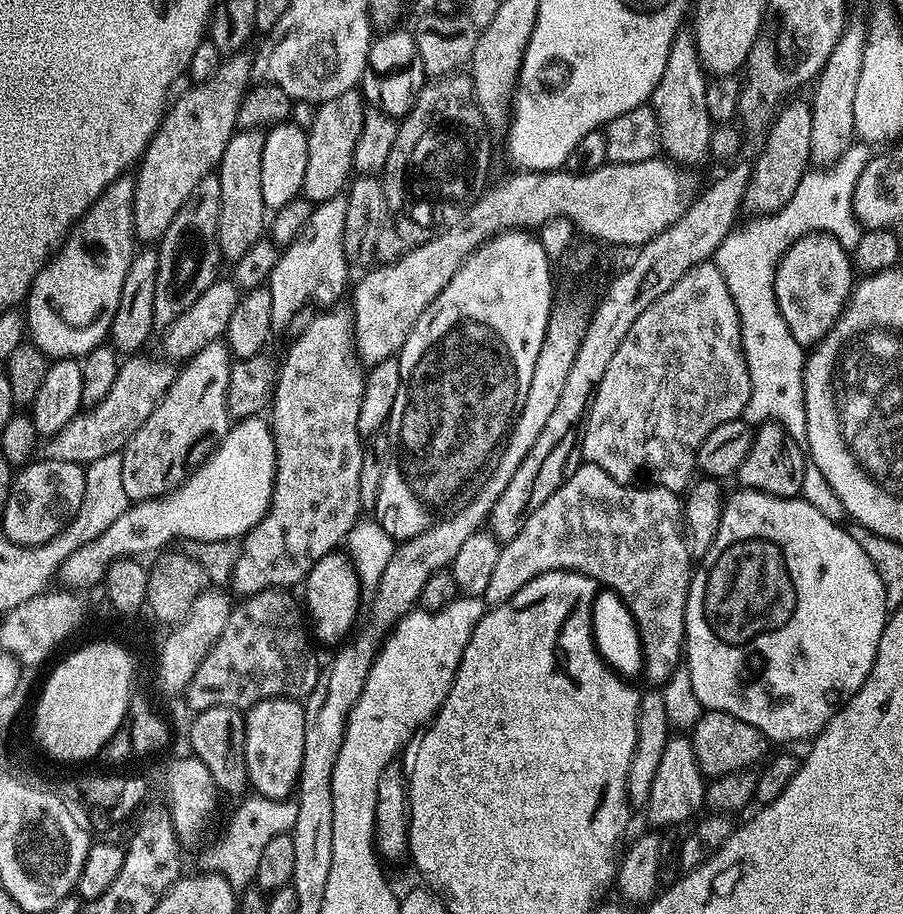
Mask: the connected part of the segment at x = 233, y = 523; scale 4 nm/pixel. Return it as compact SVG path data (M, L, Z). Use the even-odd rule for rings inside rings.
M263 415L251 416L245 420L235 421L229 427L228 433L225 434L224 440L214 449L211 456L196 469L195 472L189 475L188 479L183 484L179 484L173 492L167 492L165 496L159 496L153 500L138 500L129 503L125 507L122 514L118 514L118 518L114 518L114 522L110 522L110 526L106 526L106 530L102 530L102 534L98 534L98 538L94 538L90 542L86 542L86 546L82 546L78 550L74 550L74 554L70 554L70 558L66 558L62 562L58 573L59 583L67 586L72 590L81 590L80 588L92 588L96 583L103 581L108 575L110 566L116 560L125 558L145 558L151 557L153 554L159 554L169 547L171 540L184 540L183 542L195 542L198 540L214 541L214 540L234 540L239 541L250 529L258 526L258 522L268 512L268 507L272 501L272 487L274 486L274 478L276 477L276 447L274 446L274 438L272 437L272 425Z

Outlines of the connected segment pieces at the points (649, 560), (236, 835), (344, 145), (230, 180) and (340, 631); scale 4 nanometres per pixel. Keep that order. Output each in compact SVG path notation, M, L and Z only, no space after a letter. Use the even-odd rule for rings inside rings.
M584 462L568 481L546 498L546 502L542 502L542 506L538 506L538 510L534 510L534 514L530 514L530 518L526 518L522 531L501 547L483 598L485 605L495 606L514 598L526 582L542 574L580 572L607 591L616 592L629 608L640 635L642 676L652 683L649 685L663 686L682 664L686 598L693 571L694 560L688 555L682 531L681 497L665 488L619 484L606 474L606 470Z
M255 794L241 799L237 804L240 805L233 810L224 837L205 854L203 867L224 876L232 888L243 890L253 887L258 874L258 861L261 860L266 845L274 838L291 833L294 821L298 819L298 806L292 798L271 800Z
M352 88L346 90L346 94L338 94L338 98L330 98L311 113L314 126L306 129L308 153L306 154L303 199L318 205L341 195L347 189L354 172L352 163L358 146L358 138L362 134L365 111L366 101L363 95L356 88Z
M259 128L238 130L226 142L226 151L218 165L222 202L218 214L218 242L225 261L235 262L262 239L266 232L266 209L262 202L262 146L265 133Z
M339 551L331 552L322 557L308 571L302 584L303 588L306 616L310 621L310 628L315 639L317 641L320 639L324 644L338 643L351 630L352 623L355 622L356 615L360 612L362 585L356 573L356 567L352 565L347 555L341 554ZM306 603L308 603L308 608Z

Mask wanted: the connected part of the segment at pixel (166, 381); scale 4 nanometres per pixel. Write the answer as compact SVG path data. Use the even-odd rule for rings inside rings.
M129 355L121 363L118 378L114 378L114 386L110 386L110 394L106 394L106 398L102 398L102 402L98 402L93 408L81 411L79 416L66 422L62 430L47 437L39 445L39 455L45 460L74 462L87 466L98 458L106 458L106 454L123 452L130 438L138 434L142 422L150 418L154 406L164 397L178 371L177 365L167 359L151 360L144 355Z

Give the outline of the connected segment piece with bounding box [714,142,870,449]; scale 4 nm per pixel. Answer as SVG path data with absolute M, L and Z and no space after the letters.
M854 142L846 154L842 154L842 158L833 164L816 166L805 172L802 182L798 182L798 190L794 190L794 198L790 198L786 206L771 212L769 216L745 219L733 228L722 246L718 246L714 257L722 278L726 278L726 290L730 290L730 298L737 310L740 348L744 352L752 387L743 419L752 426L769 422L780 424L802 449L808 446L804 401L806 348L794 342L794 334L790 334L790 326L786 326L786 318L782 318L782 310L778 310L774 294L776 267L782 254L786 254L794 241L812 232L830 234L849 250L858 246L862 225L852 209L854 186L858 186L858 174L862 174L869 158L869 145Z

